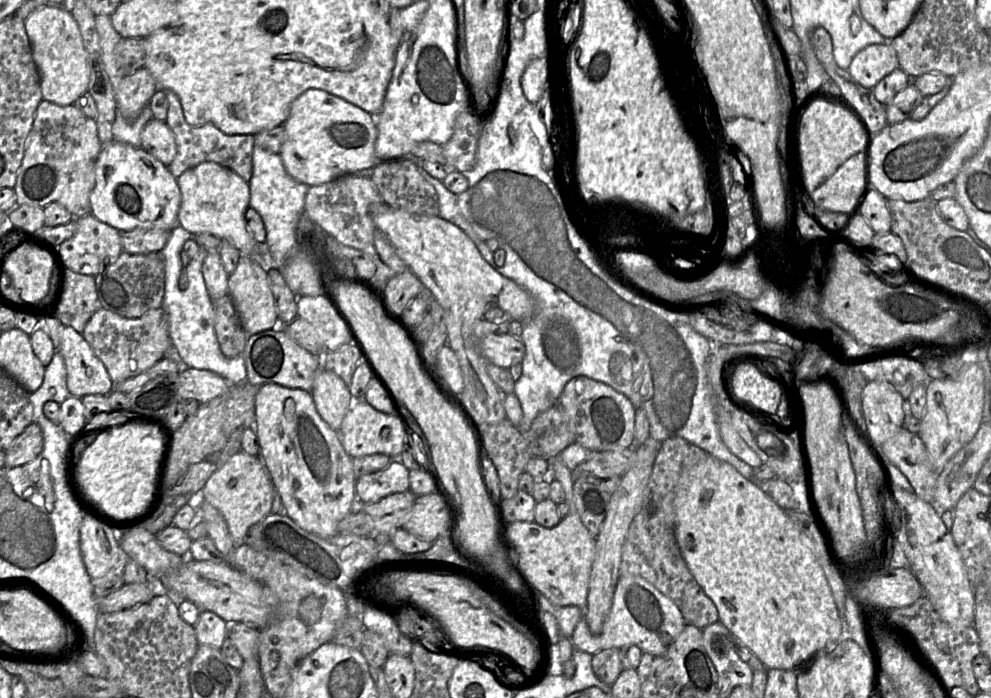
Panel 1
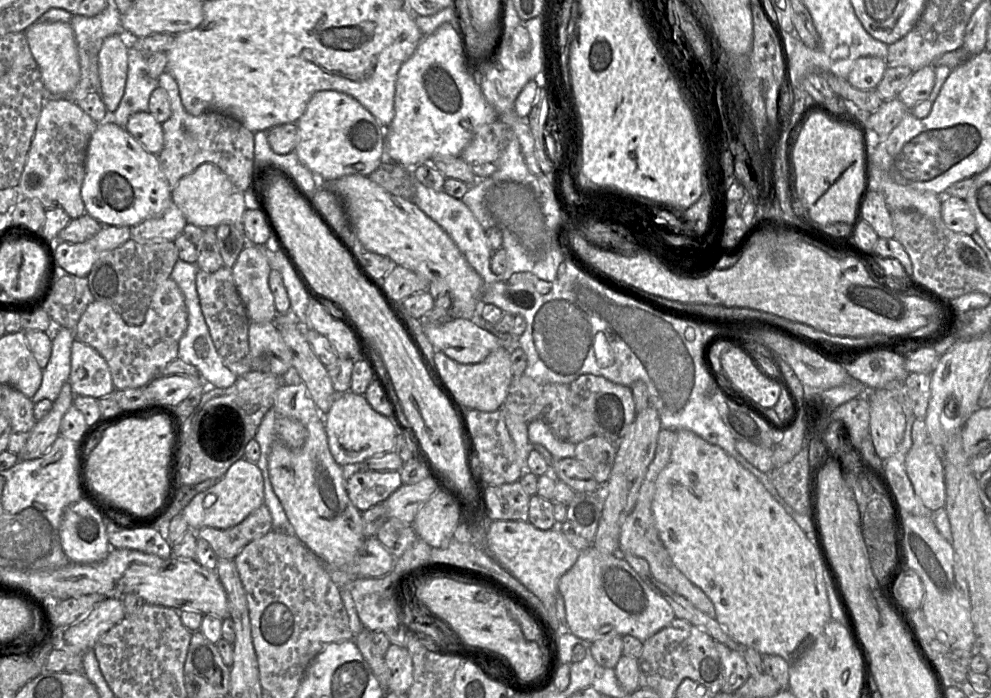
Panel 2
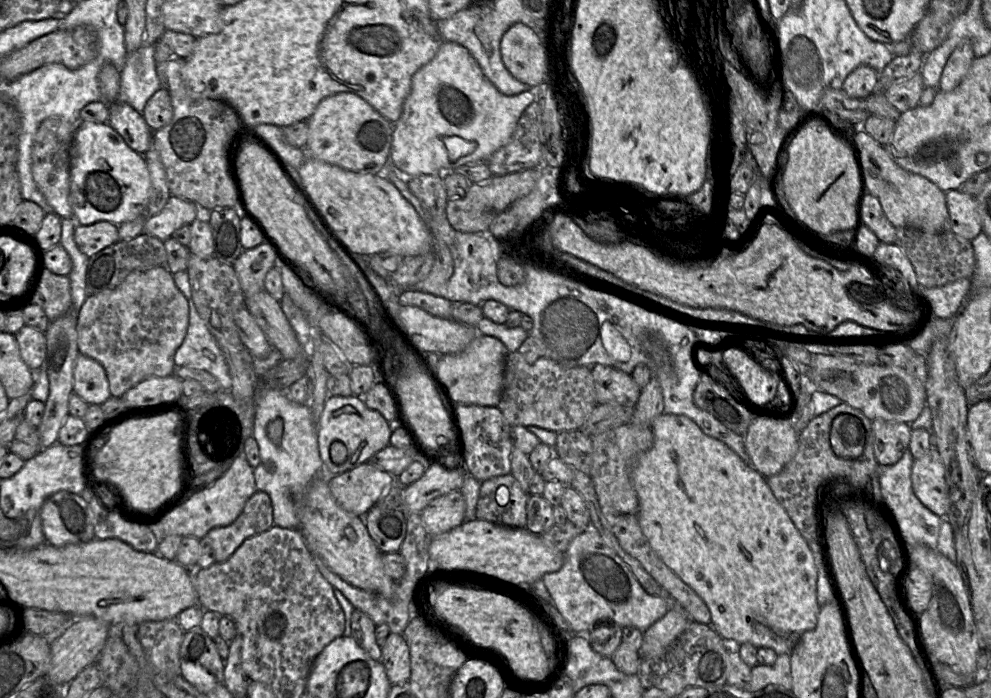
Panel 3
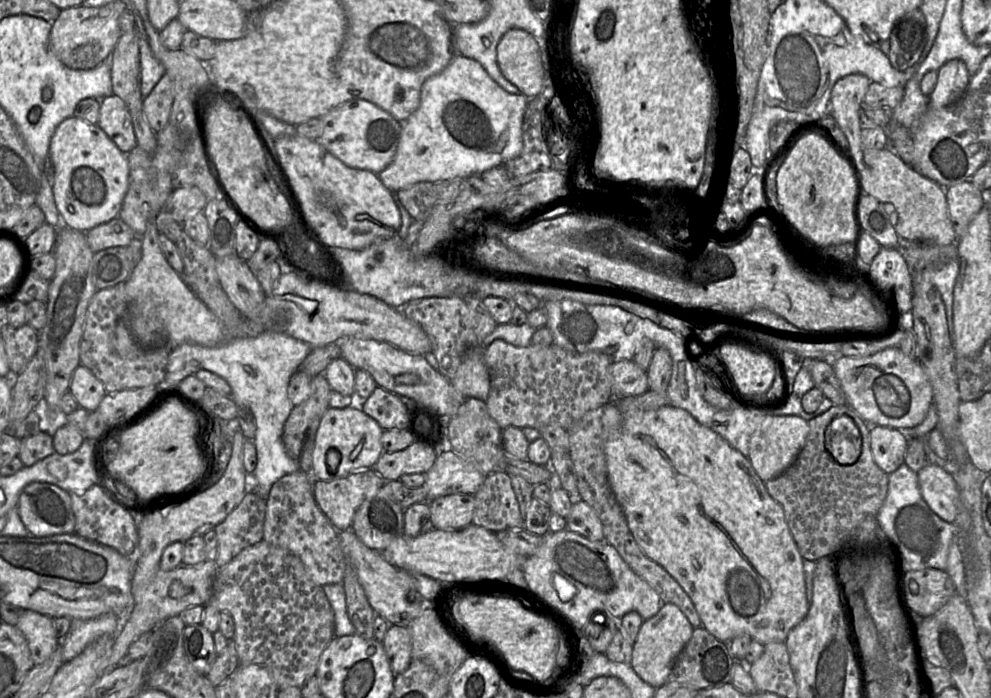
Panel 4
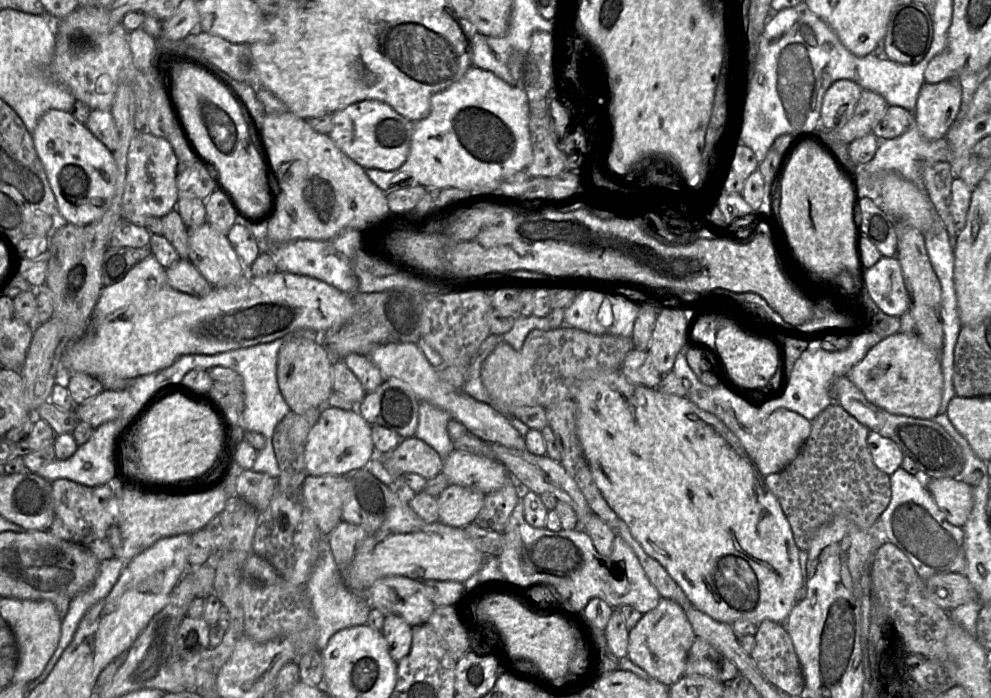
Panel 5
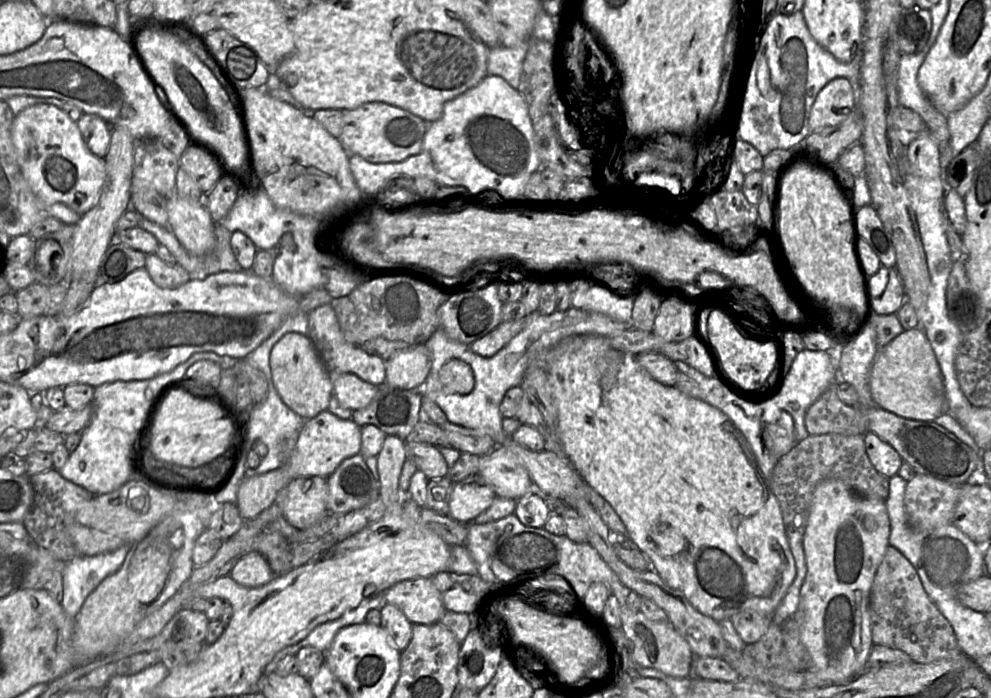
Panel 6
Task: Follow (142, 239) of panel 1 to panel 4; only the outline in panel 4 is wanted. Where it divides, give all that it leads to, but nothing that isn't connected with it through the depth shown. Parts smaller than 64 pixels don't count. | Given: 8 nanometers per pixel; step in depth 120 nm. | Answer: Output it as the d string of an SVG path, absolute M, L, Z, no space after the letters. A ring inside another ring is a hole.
M197 187L174 189L155 218L159 233L166 224L183 223L190 215L202 211L207 202L205 194Z

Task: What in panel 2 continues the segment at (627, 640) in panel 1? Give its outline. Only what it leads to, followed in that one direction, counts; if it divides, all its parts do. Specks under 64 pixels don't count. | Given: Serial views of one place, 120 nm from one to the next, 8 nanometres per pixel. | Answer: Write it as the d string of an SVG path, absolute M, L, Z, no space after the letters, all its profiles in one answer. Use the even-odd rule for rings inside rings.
M594 546L580 551L575 564L561 576L558 591L564 599L570 632L589 642L600 639L604 634L613 630L621 636L634 636L643 643L675 619L671 605L663 597L656 594L621 555L604 554Z

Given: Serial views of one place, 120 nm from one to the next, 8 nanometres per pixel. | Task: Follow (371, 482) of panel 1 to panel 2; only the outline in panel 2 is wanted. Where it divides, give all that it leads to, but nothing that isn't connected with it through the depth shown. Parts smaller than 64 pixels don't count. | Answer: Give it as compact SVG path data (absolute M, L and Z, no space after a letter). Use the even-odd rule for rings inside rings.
M359 471L346 480L346 491L362 513L384 502L402 485L400 471Z

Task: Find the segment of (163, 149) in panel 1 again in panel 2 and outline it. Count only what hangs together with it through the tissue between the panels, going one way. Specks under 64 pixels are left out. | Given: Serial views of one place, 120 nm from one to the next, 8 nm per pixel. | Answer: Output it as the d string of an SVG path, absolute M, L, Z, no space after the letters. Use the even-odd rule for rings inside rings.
M150 112L133 113L125 129L148 152L158 155L163 149L164 135L162 123L158 122Z

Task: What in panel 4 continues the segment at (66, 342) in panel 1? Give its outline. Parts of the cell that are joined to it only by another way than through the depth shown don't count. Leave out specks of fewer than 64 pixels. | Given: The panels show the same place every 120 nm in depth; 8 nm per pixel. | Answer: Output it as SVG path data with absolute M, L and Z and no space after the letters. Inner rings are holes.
M79 365L73 375L69 391L81 408L95 412L103 397L107 394L100 380L83 365Z

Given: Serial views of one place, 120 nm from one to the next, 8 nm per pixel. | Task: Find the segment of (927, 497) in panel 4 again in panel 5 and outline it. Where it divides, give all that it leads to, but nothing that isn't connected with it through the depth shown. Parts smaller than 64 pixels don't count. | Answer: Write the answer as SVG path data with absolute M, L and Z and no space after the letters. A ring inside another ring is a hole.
M940 478L927 481L926 488L946 520L963 528L973 507L970 486L960 479Z

